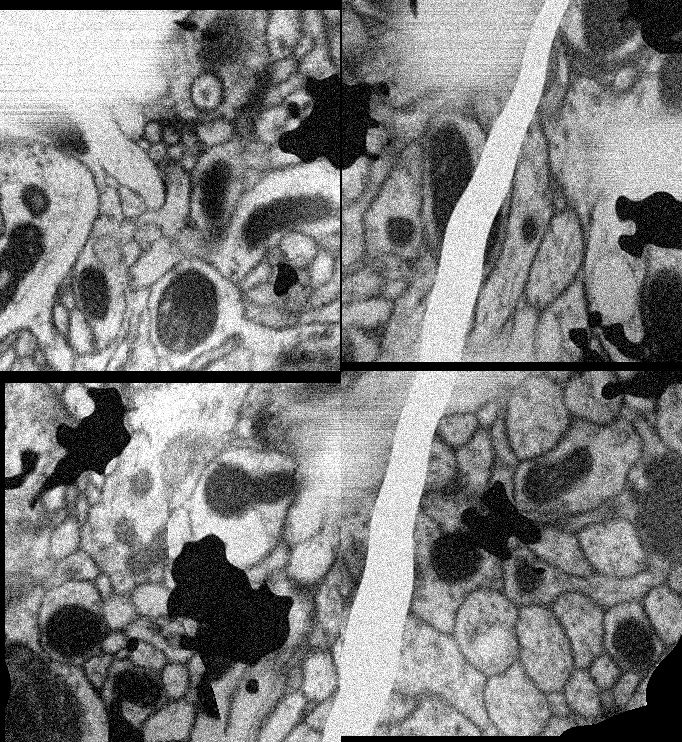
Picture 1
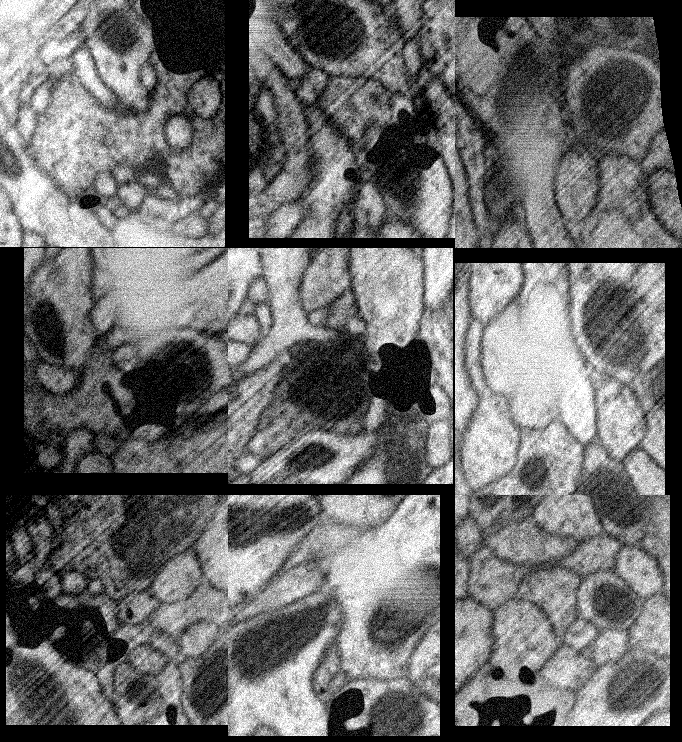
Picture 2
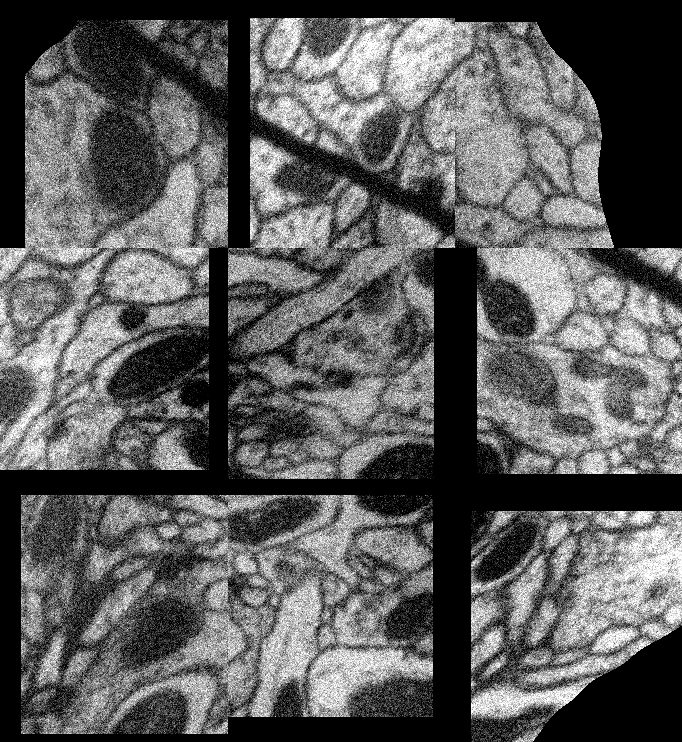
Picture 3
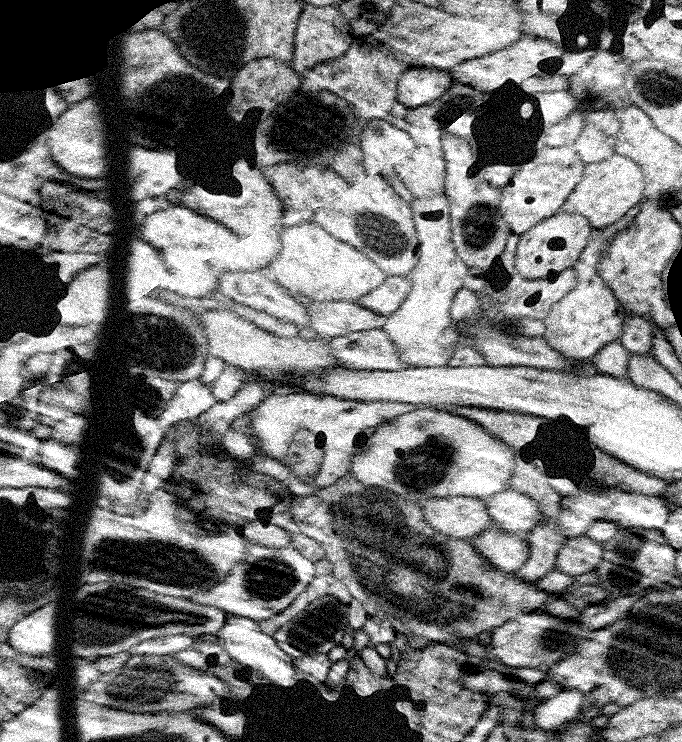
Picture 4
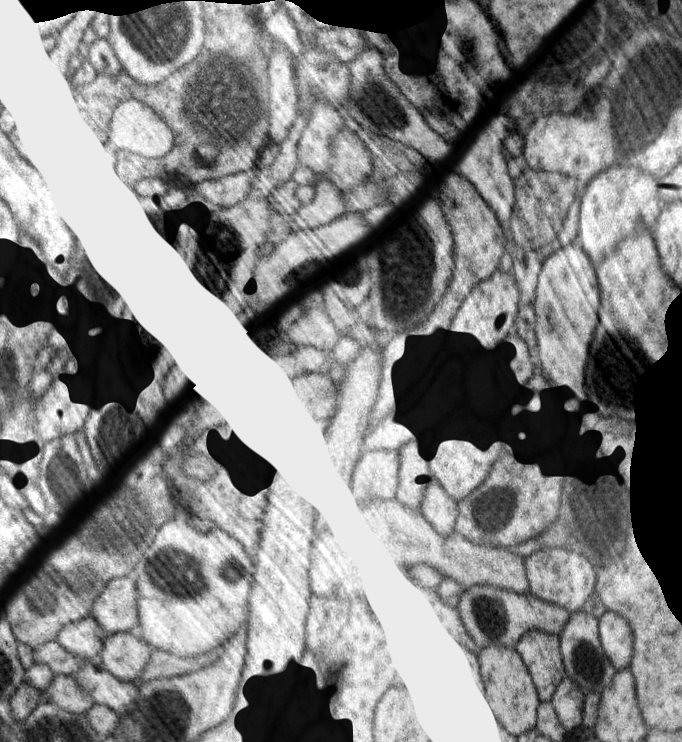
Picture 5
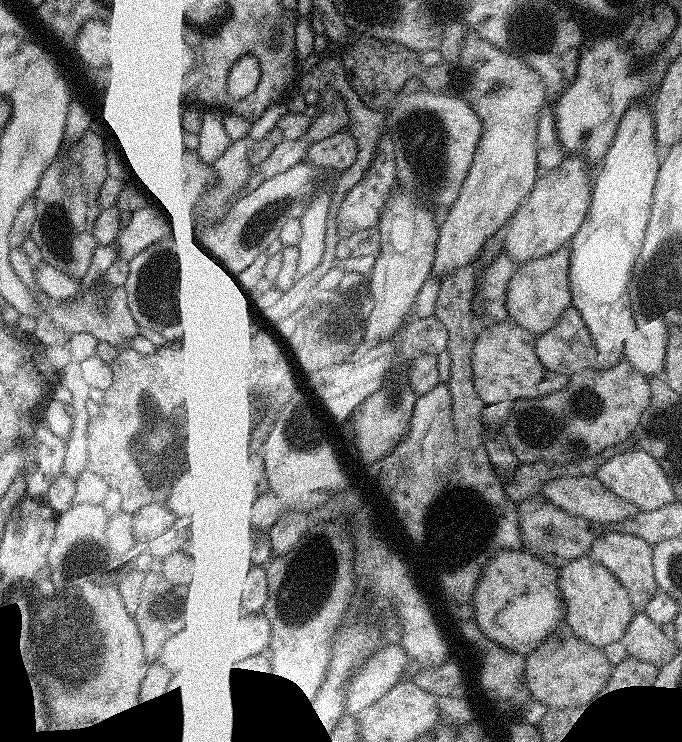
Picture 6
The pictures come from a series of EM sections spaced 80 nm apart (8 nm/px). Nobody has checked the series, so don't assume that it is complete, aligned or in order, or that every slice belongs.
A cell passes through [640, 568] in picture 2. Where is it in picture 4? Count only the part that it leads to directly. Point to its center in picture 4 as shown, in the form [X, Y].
[420, 85]

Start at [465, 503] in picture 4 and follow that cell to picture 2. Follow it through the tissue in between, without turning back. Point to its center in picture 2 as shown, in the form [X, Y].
[178, 578]

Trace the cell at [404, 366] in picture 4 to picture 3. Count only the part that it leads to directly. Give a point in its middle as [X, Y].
[319, 249]

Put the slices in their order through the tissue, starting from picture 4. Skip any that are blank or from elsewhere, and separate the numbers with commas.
4, 5, 3, 1, 6, 2

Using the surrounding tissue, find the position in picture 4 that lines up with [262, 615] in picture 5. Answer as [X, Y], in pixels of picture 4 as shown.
[464, 400]

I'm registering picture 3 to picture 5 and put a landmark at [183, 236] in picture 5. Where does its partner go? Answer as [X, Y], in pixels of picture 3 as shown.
[270, 551]

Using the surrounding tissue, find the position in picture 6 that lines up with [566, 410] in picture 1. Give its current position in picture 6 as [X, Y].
[537, 366]

